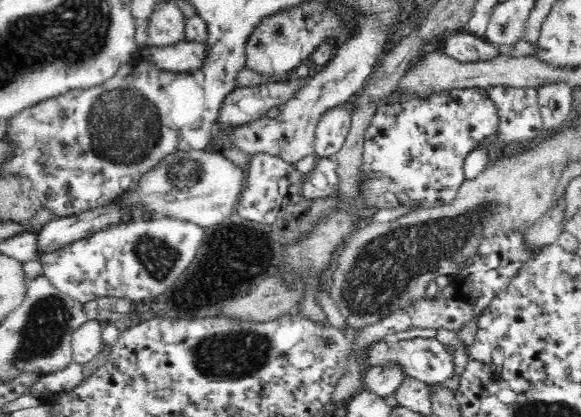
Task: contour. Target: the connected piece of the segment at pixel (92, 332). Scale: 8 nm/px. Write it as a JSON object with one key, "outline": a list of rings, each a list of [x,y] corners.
{"outline":[[[97,318],[88,319],[72,336],[72,360],[80,365],[92,360],[105,345],[102,339],[104,324]]]}

